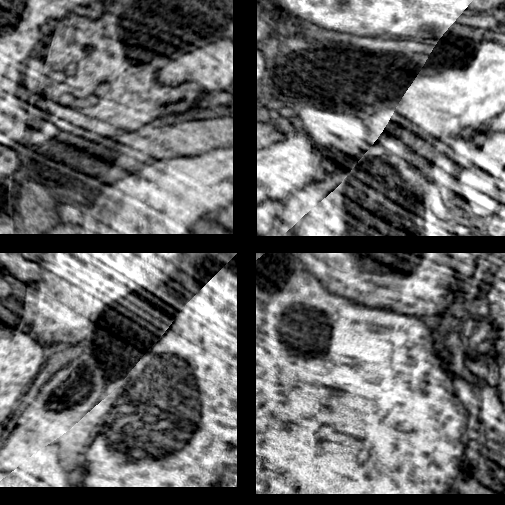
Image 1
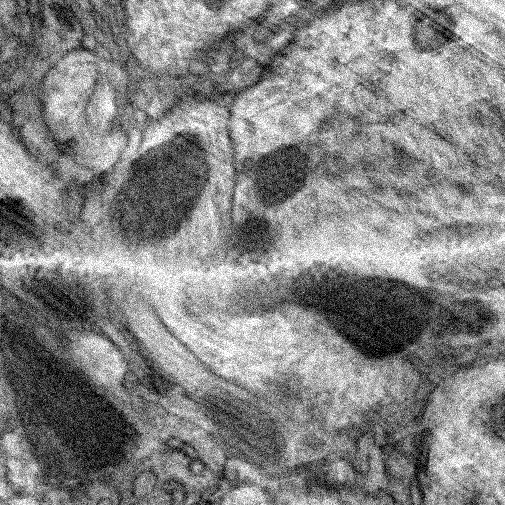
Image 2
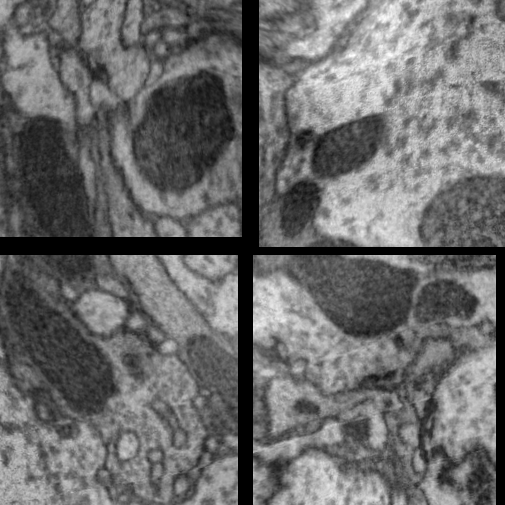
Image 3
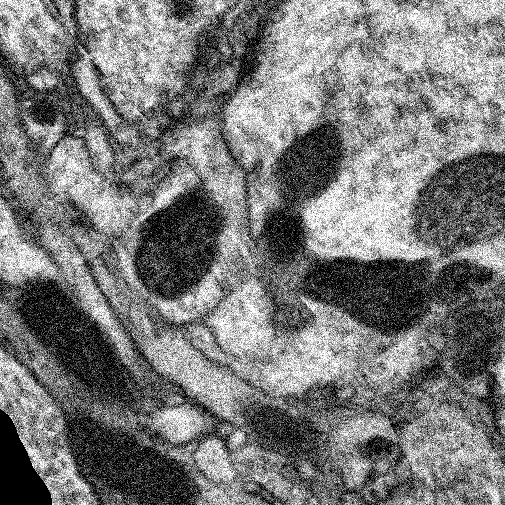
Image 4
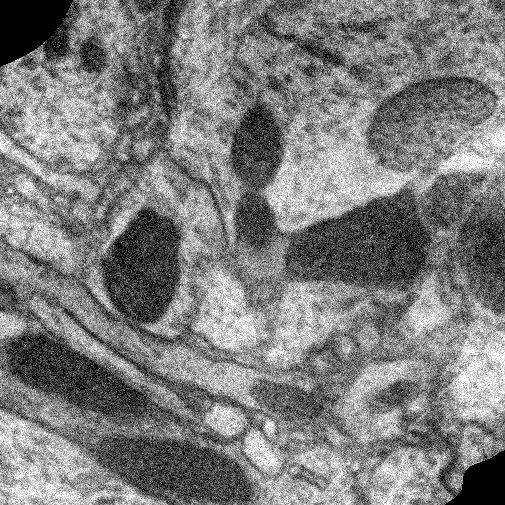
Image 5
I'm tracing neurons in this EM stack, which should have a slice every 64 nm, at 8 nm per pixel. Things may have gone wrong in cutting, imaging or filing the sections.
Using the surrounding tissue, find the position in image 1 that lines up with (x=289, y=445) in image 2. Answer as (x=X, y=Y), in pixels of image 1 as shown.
(x=42, y=189)

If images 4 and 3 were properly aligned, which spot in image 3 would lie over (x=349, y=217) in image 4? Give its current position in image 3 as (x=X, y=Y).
(x=367, y=199)

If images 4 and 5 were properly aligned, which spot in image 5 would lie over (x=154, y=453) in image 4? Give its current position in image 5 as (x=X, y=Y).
(x=212, y=453)

